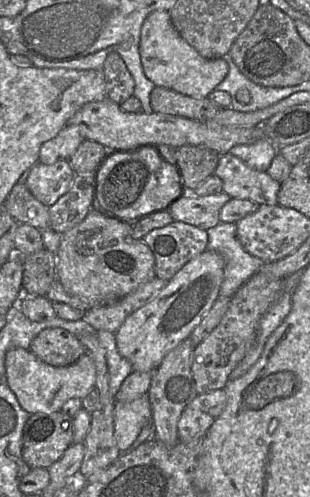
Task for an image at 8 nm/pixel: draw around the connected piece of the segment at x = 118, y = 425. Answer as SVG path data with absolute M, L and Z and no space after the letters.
M147 396L132 402L115 401L113 410L114 438L121 454L128 451L143 427L152 423L152 410Z

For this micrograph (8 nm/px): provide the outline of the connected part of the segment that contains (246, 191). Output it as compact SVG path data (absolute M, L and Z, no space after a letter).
M230 153L220 157L214 170L214 175L222 182L223 193L229 195L232 199L249 200L259 206L275 206L278 204L277 194L281 184L271 178L266 172L259 172L250 168L241 159Z

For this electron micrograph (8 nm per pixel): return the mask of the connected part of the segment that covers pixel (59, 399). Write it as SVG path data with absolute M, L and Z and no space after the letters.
M14 348L5 355L5 369L8 386L19 405L29 414L58 412L68 399L85 398L96 384L94 362L85 354L71 365L53 367L38 359L29 349Z

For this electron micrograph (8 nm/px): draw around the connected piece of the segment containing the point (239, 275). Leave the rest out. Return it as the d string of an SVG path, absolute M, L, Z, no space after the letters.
M220 222L216 226L208 229L206 233L208 236L207 249L218 253L224 260L224 280L218 298L232 297L265 263L245 251L237 237L235 223Z

